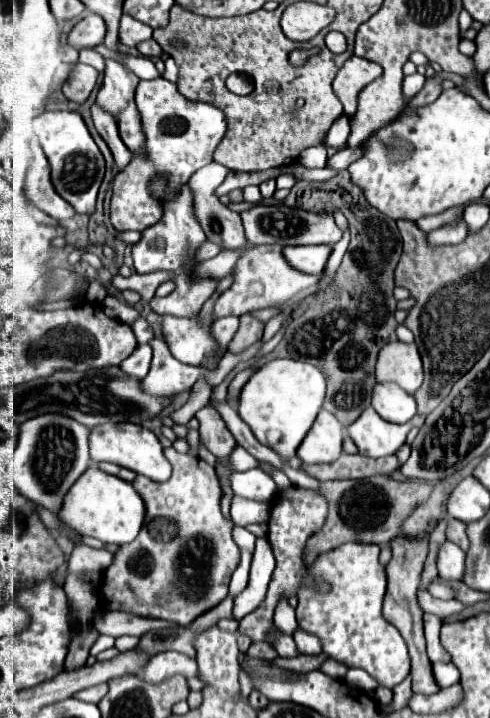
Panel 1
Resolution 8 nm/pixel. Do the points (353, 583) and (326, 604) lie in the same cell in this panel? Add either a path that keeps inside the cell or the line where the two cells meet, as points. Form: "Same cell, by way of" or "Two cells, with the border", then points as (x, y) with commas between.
Same cell, by way of (331, 604)

